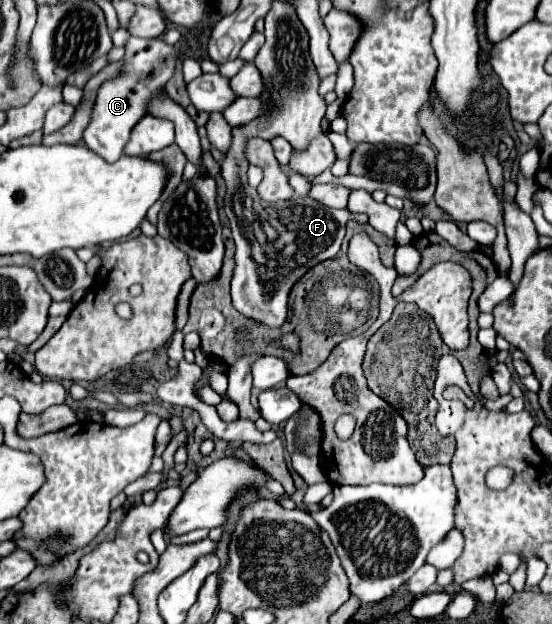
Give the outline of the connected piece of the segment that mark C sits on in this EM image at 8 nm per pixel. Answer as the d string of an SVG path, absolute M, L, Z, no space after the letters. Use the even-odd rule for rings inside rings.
M131 37L125 47L125 71L121 77L105 81L97 93L95 109L89 127L83 133L87 147L101 155L105 161L113 163L123 155L123 147L129 141L133 125L145 117L147 101L165 89L165 83L171 79L177 61L177 49L163 43L161 39L141 39Z

